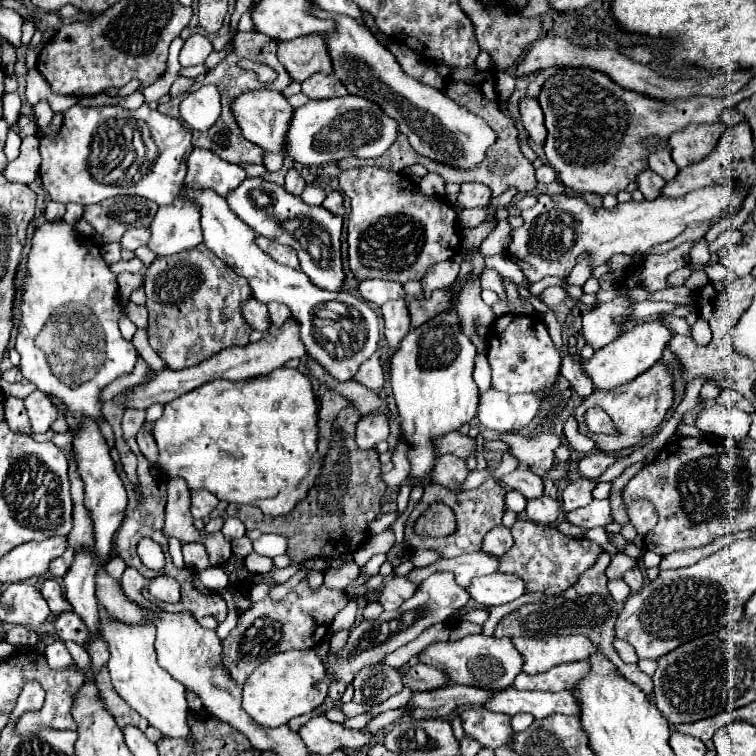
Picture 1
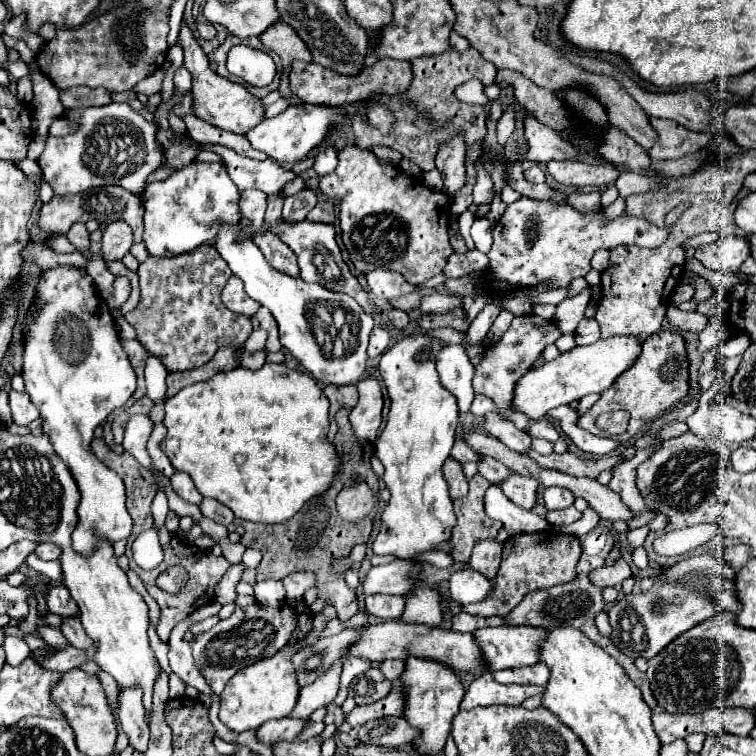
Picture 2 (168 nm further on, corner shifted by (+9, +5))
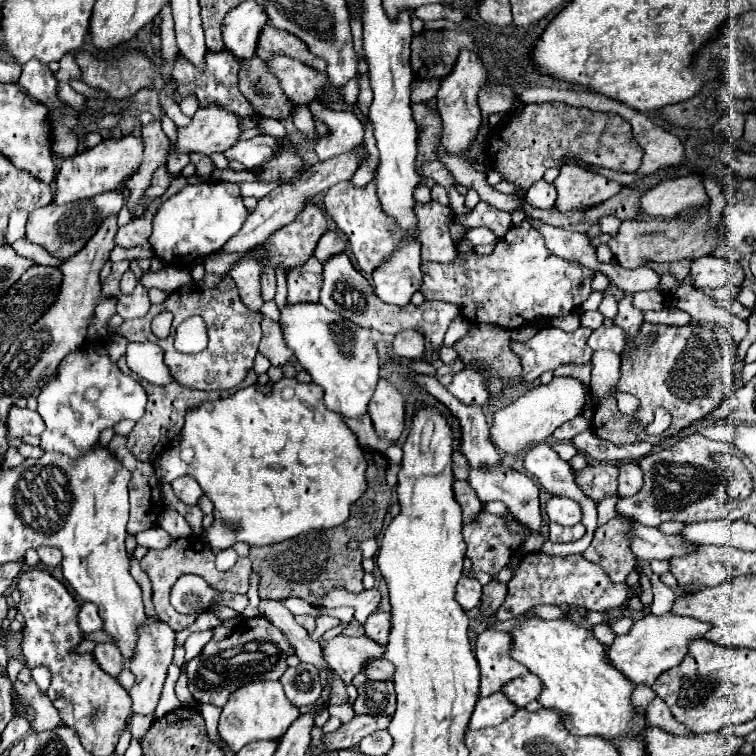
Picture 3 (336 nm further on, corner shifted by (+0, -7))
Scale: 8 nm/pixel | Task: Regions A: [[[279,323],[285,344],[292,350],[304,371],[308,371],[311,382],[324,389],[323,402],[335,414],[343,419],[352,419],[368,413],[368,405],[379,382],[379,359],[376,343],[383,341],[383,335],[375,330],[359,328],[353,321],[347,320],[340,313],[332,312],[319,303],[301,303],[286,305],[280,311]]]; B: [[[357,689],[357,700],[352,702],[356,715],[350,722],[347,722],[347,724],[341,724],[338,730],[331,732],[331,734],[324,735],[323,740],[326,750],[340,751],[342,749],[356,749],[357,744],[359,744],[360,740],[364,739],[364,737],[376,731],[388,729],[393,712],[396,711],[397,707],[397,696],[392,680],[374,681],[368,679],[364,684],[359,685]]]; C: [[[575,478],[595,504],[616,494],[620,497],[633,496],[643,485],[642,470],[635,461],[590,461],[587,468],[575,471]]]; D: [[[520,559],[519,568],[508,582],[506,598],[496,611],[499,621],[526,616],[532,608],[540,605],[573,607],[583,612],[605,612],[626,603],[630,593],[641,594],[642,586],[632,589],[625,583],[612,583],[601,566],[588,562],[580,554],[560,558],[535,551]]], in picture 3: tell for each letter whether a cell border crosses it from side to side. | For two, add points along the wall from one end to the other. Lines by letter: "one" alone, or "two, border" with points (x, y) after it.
A: one
B: two, border (356, 714), (387, 714), (390, 717)
C: two, border (615, 463), (617, 470), (617, 493)
D: one

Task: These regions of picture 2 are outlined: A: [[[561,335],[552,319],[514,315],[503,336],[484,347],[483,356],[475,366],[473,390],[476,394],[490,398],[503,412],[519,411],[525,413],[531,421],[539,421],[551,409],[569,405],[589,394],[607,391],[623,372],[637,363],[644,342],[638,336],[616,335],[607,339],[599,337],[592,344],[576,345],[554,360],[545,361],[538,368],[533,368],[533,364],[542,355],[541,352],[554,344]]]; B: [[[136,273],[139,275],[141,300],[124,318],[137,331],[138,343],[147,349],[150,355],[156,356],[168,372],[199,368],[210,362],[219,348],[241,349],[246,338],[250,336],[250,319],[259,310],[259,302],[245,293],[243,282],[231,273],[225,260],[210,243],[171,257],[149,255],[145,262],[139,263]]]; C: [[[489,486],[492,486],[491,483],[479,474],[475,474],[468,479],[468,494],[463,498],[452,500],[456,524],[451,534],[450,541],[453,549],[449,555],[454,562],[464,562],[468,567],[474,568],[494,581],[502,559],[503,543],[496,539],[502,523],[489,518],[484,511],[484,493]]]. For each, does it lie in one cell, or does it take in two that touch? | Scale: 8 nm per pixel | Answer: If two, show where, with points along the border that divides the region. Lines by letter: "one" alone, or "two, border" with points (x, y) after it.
A: two, border (532, 366), (514, 385), (511, 403), (516, 410)
B: two, border (233, 275), (222, 288), (220, 299), (229, 309), (236, 313), (241, 313), (249, 319)
C: two, border (495, 539), (480, 539), (472, 547), (467, 563)

